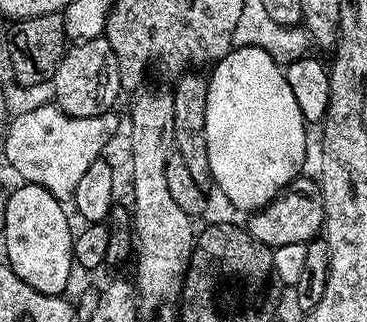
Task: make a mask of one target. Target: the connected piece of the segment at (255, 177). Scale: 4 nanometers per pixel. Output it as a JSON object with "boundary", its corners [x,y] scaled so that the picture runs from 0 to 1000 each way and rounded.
{"boundary":[[[638,149],[605,189],[578,205],[559,280],[559,429],[564,494],[575,506],[583,578],[646,649],[698,655],[763,612],[801,571],[831,500],[837,379],[785,267],[768,205],[714,152]]]}

